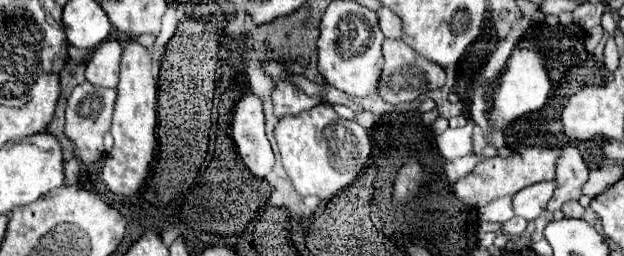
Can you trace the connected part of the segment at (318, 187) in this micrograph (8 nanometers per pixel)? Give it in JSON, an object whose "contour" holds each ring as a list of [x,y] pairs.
{"contour":[[[319,104],[297,116],[283,116],[275,126],[275,140],[281,152],[283,168],[311,212],[355,180],[363,166],[369,164],[373,148],[369,132],[355,120],[339,118],[329,104]]]}

